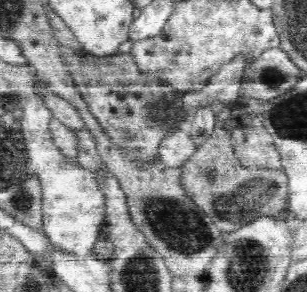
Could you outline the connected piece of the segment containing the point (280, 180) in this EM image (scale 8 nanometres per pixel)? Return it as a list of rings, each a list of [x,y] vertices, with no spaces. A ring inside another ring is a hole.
[[[216,123],[213,131],[213,135],[201,145],[201,147],[196,147],[195,153],[181,165],[177,169],[178,173],[181,174],[181,188],[185,190],[185,194],[187,194],[187,197],[191,198],[195,204],[197,204],[197,207],[201,208],[214,222],[214,225],[217,226],[221,232],[231,232],[235,231],[235,229],[239,227],[243,227],[244,224],[250,223],[251,220],[254,220],[257,218],[257,215],[263,215],[263,216],[282,216],[282,214],[287,210],[288,207],[288,177],[285,173],[285,170],[283,168],[279,168],[279,171],[277,171],[277,168],[273,169],[257,169],[257,167],[247,167],[243,166],[243,163],[239,162],[239,159],[237,159],[237,156],[235,156],[234,151],[234,139],[231,139],[231,131],[229,129],[226,129],[222,123]]]

